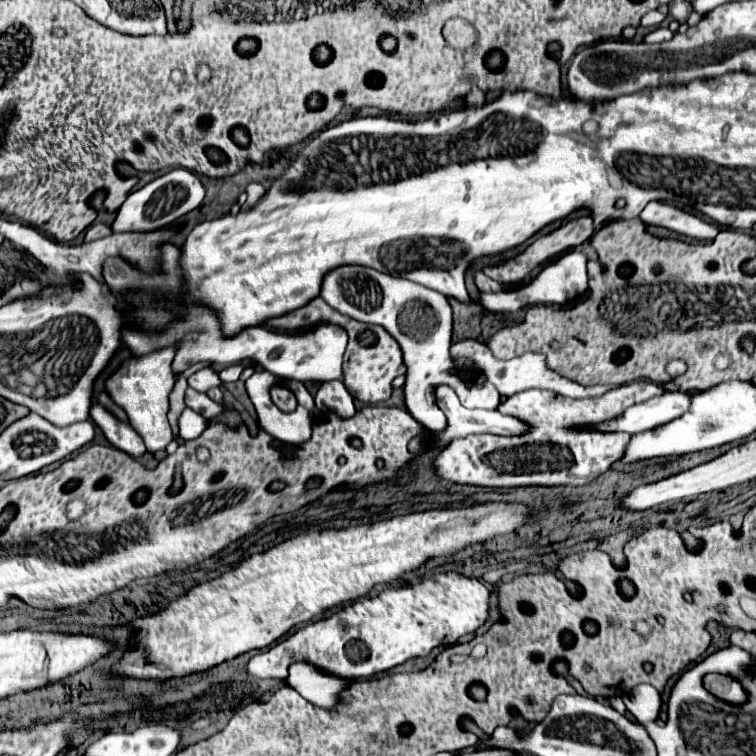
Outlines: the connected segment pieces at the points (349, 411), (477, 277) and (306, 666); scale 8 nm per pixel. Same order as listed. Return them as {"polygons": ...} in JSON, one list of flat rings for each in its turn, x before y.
{"polygons":[[[332,380,332,382,322,382,314,394,316,400,316,408,320,412,334,412,340,418,350,418,354,416,356,408,354,408,354,398,350,396,350,392,346,390,346,386,340,380]],[[474,272,474,282,476,282,476,286,480,288,480,290,502,290,502,286,496,282,496,280,492,280,492,278,488,278,484,272]],[[294,662,290,664,286,684,310,704,332,710,340,700,340,692,344,692,352,680,320,670,310,662]]]}

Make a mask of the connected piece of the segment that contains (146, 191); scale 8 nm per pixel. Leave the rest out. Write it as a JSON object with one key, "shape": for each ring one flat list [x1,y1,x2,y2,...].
{"shape":[[174,168,154,178,146,186,138,188,136,192,128,194,128,198,118,210,116,220,112,222,112,232,148,232,148,230,172,224,180,216,198,208,198,204,202,204,204,200,204,192,206,190,196,174,192,174,186,168]]}

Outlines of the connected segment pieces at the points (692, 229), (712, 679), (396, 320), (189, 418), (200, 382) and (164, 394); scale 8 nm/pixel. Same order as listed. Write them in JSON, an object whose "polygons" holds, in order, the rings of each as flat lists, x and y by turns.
{"polygons":[[[648,202,642,210,639,218,644,224,664,226,668,230,674,230,682,236,696,238,696,240,714,240,718,234,718,226,704,222,702,218,688,214,680,208,674,208,664,202]],[[706,674,702,682,708,692,712,692,716,698,728,704,742,704,746,700,746,692,734,678,728,678,724,674]],[[338,266,324,274,320,296,334,310,366,324,380,324,396,338,404,352,404,362,408,368,404,384,406,408,428,430,442,430,442,426,446,426,446,416,436,406,434,398,434,390,440,384,448,384,466,408,492,410,498,406,500,394,498,390,494,390,494,386,490,386,490,382,484,382,480,390,476,382,464,384,458,374,452,374,456,368,448,352,452,342,452,308,444,294,410,280,382,274,374,268]],[[185,408,178,419,178,436,182,440,194,440,206,428,206,420,192,409]],[[202,368,188,378,188,385,198,392,206,392,214,386,220,386,222,380,214,368]],[[168,346,144,356,132,356,128,360,128,366,122,366,122,370,118,368,104,382,108,396,112,398,114,404,118,404,128,414,130,426,134,426,134,430,142,436,148,452,164,450,172,440,172,430,166,414,168,414,168,396,176,382,176,376,170,368,174,354,176,354,174,346]]]}

